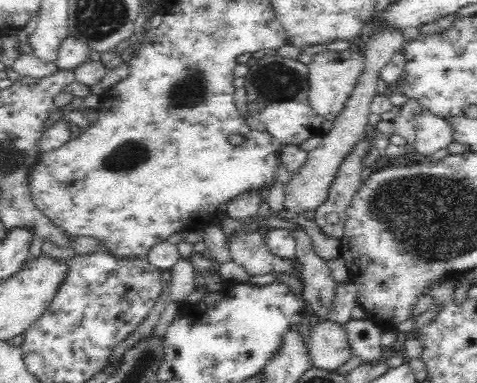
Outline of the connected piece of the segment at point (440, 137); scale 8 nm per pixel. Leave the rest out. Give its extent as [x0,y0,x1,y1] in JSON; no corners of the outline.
[413,110,453,159]

